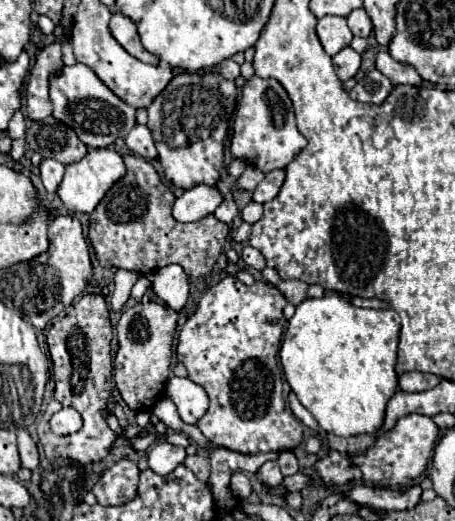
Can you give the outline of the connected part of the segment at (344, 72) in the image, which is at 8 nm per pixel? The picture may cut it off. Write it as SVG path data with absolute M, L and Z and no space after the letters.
M350 46L340 50L336 56L332 56L334 60L334 68L336 68L336 74L342 82L346 82L348 78L352 78L358 68L360 68L360 54L356 50L352 50Z

